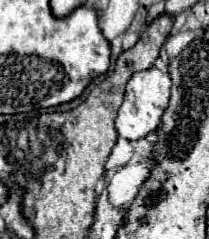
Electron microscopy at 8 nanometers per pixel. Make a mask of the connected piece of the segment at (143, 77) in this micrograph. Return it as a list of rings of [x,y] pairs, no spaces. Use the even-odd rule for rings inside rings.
[[[147,68],[143,72],[135,72],[131,76],[131,80],[127,82],[125,100],[123,100],[117,120],[115,120],[117,134],[127,140],[141,140],[147,134],[151,134],[157,128],[157,124],[169,104],[169,94],[171,94],[171,78],[167,72],[161,72],[157,68]]]

